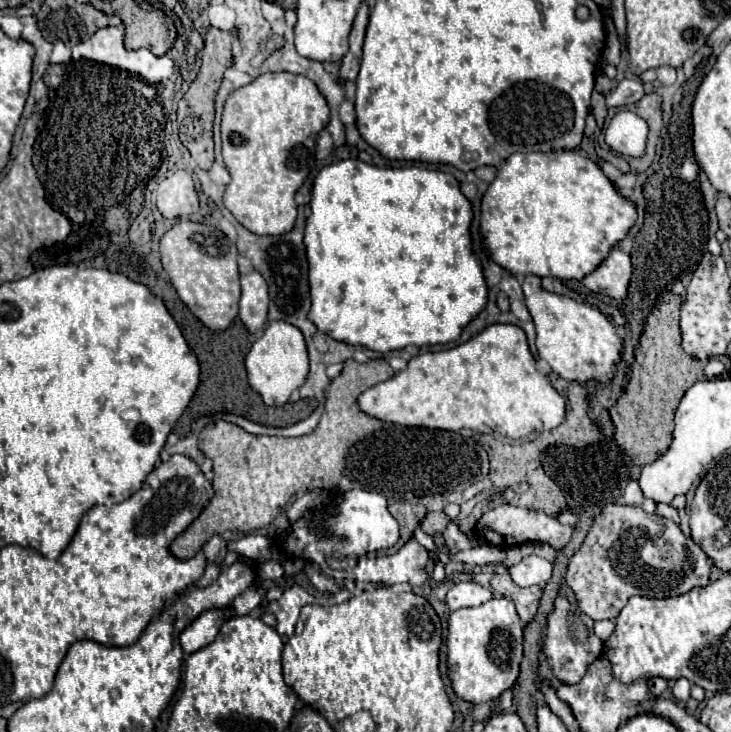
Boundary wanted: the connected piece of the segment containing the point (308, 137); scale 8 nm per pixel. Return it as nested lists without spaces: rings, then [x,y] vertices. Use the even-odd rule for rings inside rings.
[[[264,73],[260,75],[258,79],[254,79],[252,83],[236,89],[234,93],[230,93],[230,97],[226,99],[224,103],[224,111],[222,111],[222,157],[224,157],[224,163],[226,163],[226,169],[230,173],[230,183],[226,187],[226,193],[224,193],[224,205],[226,209],[234,215],[234,219],[244,225],[248,231],[256,233],[256,235],[282,235],[282,233],[288,233],[292,227],[294,227],[294,221],[296,221],[296,203],[294,203],[294,195],[298,191],[298,187],[302,185],[304,177],[308,175],[308,159],[312,157],[314,153],[314,145],[316,145],[316,137],[318,133],[326,127],[328,123],[328,115],[330,115],[330,109],[326,105],[326,99],[322,97],[322,93],[316,89],[316,85],[302,77],[302,75],[292,75],[292,73]]]

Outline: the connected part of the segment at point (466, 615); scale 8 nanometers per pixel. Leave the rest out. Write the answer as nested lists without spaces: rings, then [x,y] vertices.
[[[474,581],[456,583],[446,595],[446,605],[450,607],[450,611],[454,611],[450,613],[448,619],[448,637],[446,637],[448,679],[452,683],[456,697],[474,705],[498,699],[506,689],[514,687],[520,675],[522,633],[524,633],[522,621],[516,615],[512,599],[508,597],[494,597],[492,601],[490,599],[492,591],[484,589]]]

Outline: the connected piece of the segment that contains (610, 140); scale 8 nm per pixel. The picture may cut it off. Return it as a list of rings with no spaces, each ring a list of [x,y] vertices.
[[[620,111],[608,123],[606,143],[616,153],[640,157],[644,155],[646,149],[646,135],[648,135],[648,125],[642,117],[638,117],[632,111]]]

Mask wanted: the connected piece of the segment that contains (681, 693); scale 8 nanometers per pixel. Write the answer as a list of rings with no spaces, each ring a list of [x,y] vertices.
[[[678,679],[672,687],[674,691],[674,697],[680,699],[680,701],[688,701],[690,699],[690,681],[688,679]]]

